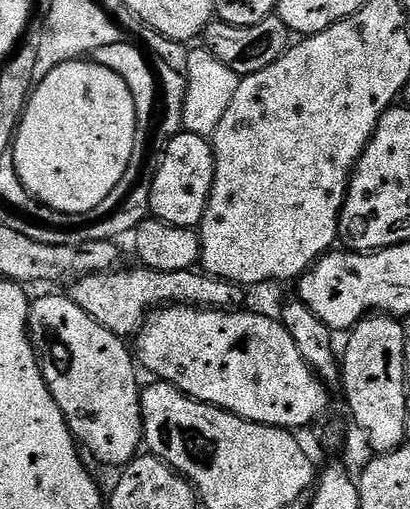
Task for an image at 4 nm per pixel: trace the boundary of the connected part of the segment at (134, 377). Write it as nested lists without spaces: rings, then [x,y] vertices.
[[[47,294],[44,298],[36,297],[32,301],[29,333],[31,341],[37,347],[45,384],[53,400],[57,400],[57,408],[61,408],[76,443],[88,455],[91,453],[97,461],[104,462],[107,466],[126,467],[127,463],[137,457],[144,445],[143,417],[139,403],[140,371],[137,369],[132,347],[130,350],[128,343],[109,332],[109,328],[101,328],[101,324],[90,318],[72,298],[64,295],[62,298],[59,294]]]

